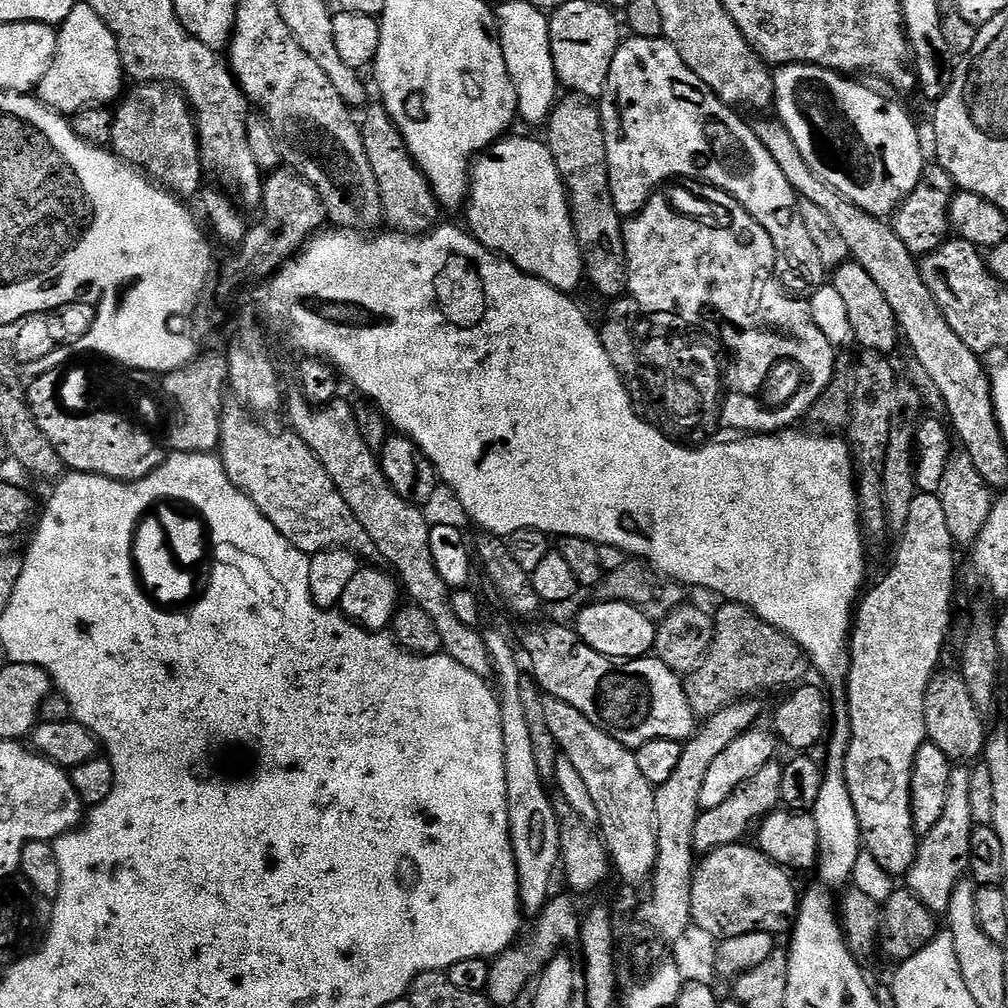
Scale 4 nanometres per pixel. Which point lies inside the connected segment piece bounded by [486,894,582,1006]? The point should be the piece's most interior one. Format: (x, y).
(559, 922)

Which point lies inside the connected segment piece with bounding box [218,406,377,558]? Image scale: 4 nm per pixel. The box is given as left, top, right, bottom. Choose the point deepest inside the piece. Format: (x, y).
(283, 477)

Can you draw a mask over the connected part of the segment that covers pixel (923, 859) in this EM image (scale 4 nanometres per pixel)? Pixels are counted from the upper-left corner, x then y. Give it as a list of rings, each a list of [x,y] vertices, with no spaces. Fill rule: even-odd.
[[[953,767],[950,794],[946,794],[946,810],[942,810],[942,819],[938,822],[938,826],[934,826],[934,830],[923,833],[912,868],[906,874],[907,891],[914,893],[930,911],[937,914],[947,913],[961,880],[965,879],[968,872],[970,838],[974,827],[970,814],[971,774],[971,767]]]

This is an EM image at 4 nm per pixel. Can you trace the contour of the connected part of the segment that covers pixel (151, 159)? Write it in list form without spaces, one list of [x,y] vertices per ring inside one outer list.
[[[137,83],[135,87],[132,93],[129,91],[119,101],[115,109],[111,151],[127,164],[139,166],[169,192],[181,198],[195,197],[205,183],[206,169],[200,161],[196,117],[187,96],[170,84]]]

